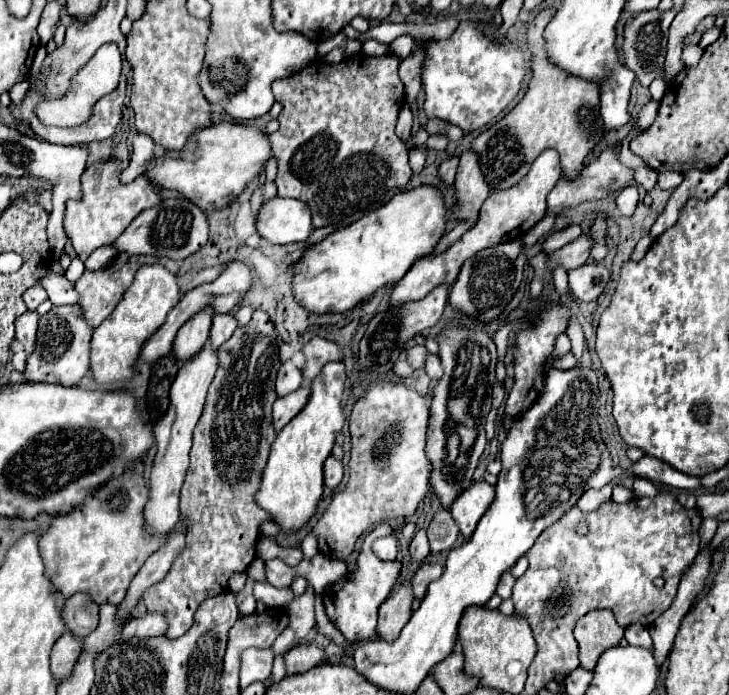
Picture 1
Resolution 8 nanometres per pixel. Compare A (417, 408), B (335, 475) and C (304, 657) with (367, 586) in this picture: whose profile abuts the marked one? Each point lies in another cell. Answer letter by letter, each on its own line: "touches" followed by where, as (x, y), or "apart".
A: touches (373, 528)
B: apart
C: apart

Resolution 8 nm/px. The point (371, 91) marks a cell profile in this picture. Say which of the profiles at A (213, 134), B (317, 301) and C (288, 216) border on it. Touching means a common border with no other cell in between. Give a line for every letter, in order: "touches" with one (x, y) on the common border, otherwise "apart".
A: touches (270, 144)
B: touches (393, 194)
C: touches (295, 198)

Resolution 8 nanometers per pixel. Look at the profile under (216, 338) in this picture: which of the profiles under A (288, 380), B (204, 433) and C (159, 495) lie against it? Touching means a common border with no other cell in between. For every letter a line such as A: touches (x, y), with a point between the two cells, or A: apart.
A: apart
B: touches (227, 340)
C: touches (212, 345)

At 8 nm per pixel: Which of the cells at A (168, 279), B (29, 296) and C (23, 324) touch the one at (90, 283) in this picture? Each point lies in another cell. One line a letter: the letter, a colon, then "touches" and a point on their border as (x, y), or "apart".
A: touches (132, 283)
B: apart
C: apart

